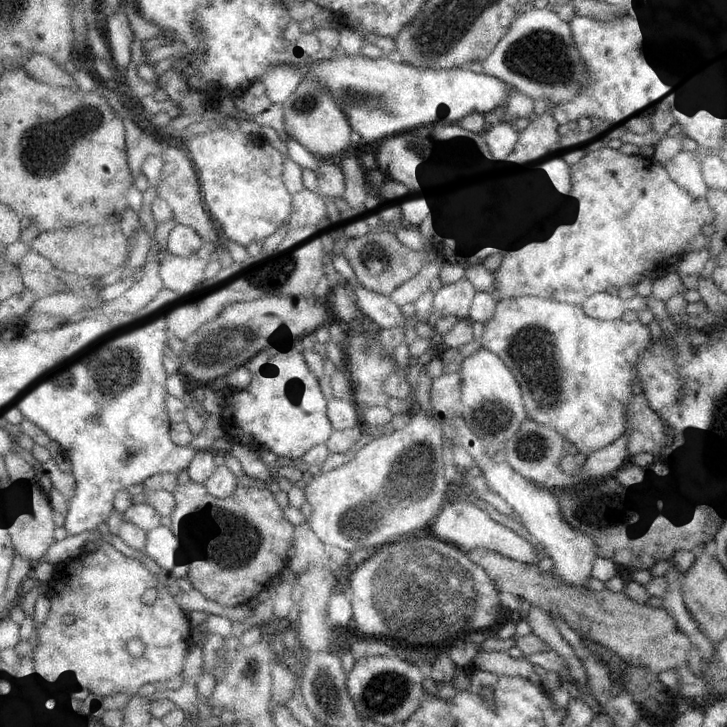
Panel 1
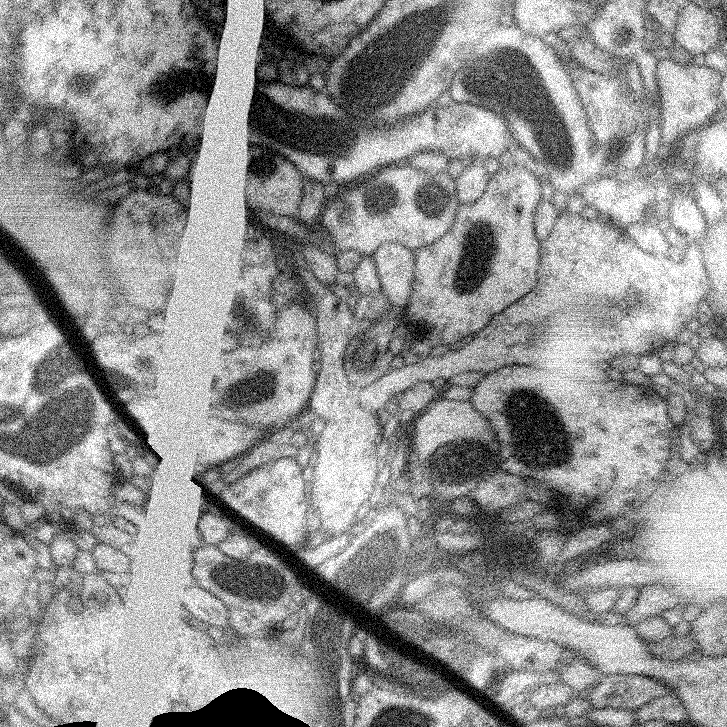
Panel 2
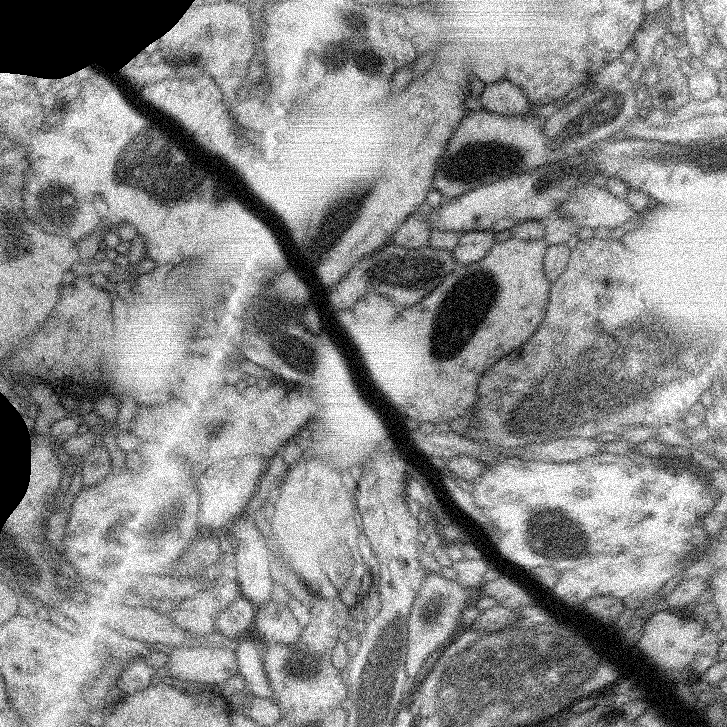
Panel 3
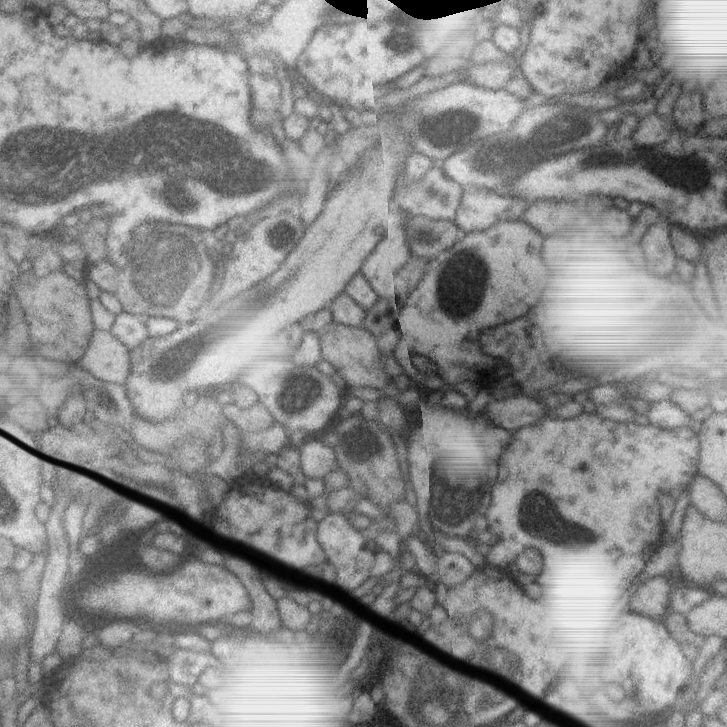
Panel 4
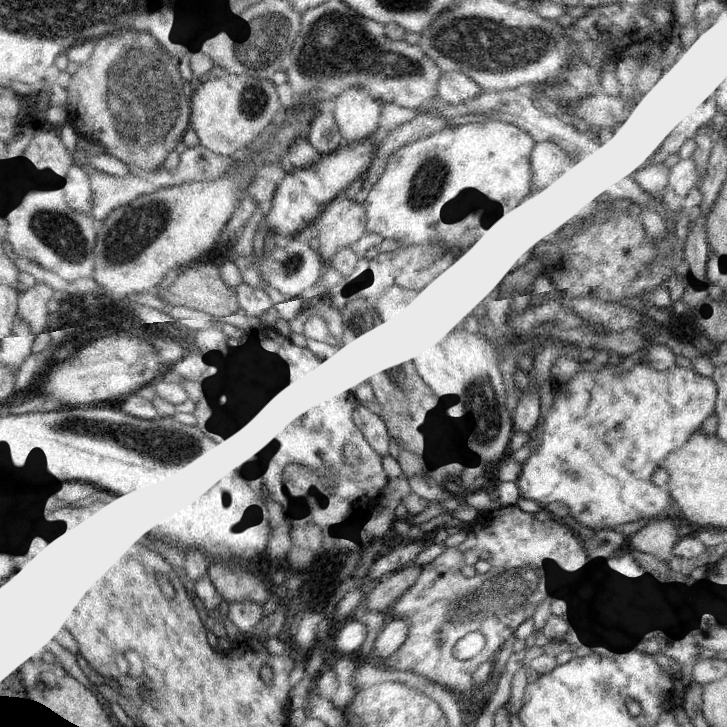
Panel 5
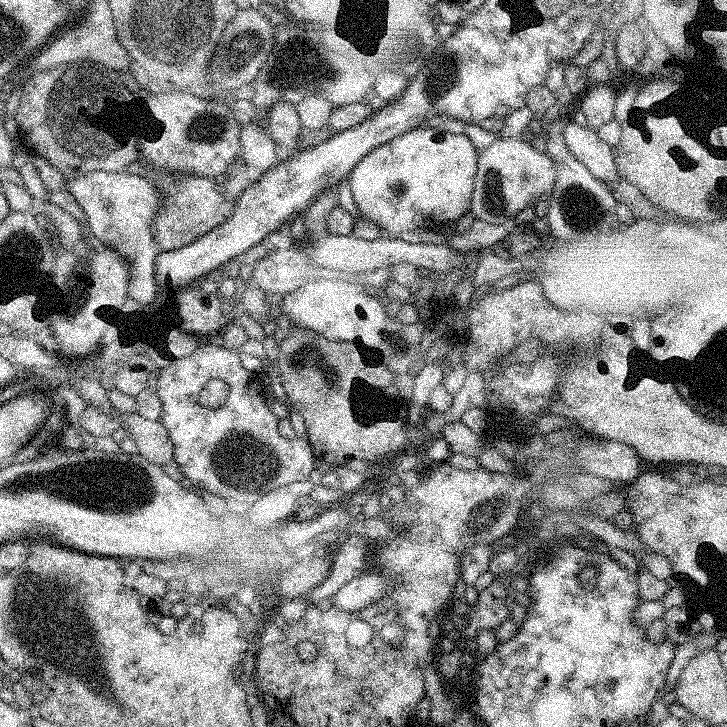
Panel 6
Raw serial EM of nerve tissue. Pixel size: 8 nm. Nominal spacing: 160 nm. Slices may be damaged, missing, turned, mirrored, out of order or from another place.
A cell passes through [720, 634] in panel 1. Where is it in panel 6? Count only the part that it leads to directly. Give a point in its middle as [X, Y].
[703, 688]

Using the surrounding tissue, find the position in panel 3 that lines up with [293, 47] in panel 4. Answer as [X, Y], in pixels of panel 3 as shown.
[274, 61]

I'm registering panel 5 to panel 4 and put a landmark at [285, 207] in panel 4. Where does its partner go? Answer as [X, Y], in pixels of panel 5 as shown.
[253, 66]

